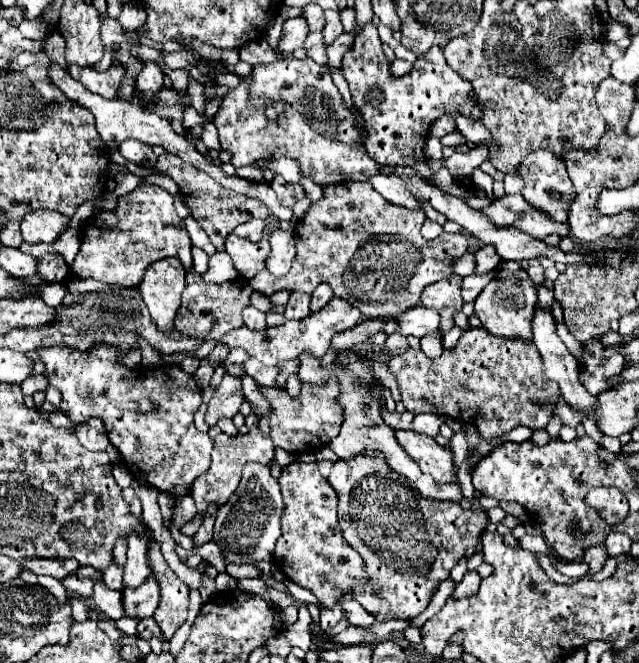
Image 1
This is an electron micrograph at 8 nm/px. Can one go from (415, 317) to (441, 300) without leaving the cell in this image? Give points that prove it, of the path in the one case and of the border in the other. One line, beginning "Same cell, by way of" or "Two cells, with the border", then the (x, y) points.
Two cells, with the border (421, 305), (424, 305), (425, 307), (435, 308), (439, 312), (440, 323), (438, 334)

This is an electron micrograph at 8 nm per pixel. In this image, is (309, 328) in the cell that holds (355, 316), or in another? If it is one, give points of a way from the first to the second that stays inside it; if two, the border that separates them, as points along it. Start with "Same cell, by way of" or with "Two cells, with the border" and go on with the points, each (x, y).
Same cell, by way of (327, 322)

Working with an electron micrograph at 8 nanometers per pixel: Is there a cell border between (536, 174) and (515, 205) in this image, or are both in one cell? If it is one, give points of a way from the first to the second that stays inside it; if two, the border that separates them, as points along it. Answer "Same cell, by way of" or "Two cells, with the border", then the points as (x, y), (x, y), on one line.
Two cells, with the border (521, 194), (524, 200), (527, 200), (528, 204), (532, 205), (532, 208), (540, 209), (540, 212), (547, 213), (553, 220)

